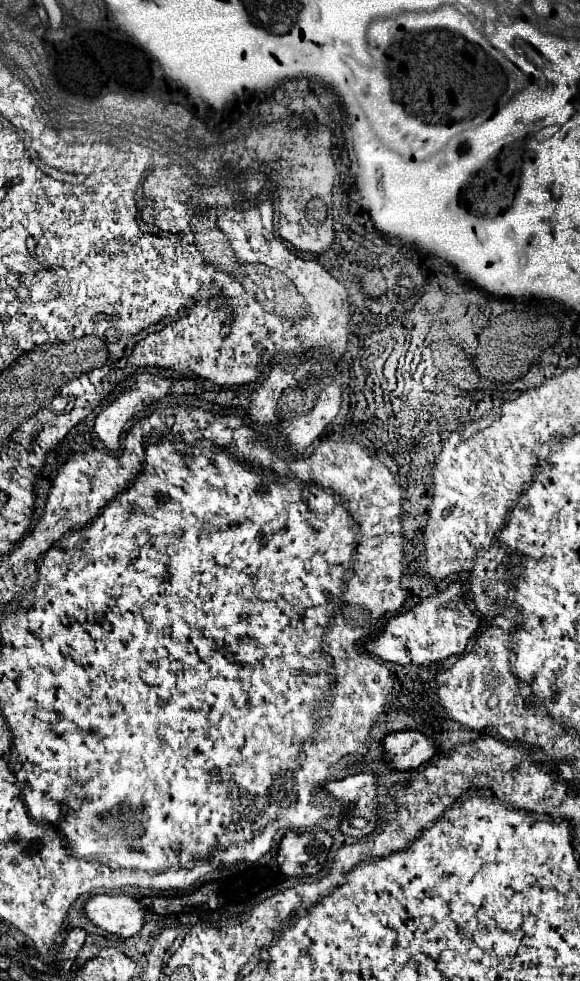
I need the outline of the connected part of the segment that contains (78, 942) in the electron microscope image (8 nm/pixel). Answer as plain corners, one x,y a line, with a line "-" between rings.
73,928
73,930
69,932
69,936
67,936
67,940
65,940
65,948
61,950
61,956
75,960
75,956
77,956
79,948
83,946
83,942
85,942
85,930

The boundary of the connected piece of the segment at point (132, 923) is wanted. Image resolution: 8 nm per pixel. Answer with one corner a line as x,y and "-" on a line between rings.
103,894
87,900
85,914
95,926
121,938
129,938
143,928
149,908
141,906
141,898
129,894

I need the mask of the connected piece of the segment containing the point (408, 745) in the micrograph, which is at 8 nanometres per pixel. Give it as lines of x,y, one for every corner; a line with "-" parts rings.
417,730
389,734
383,740
383,748
385,748
385,758
397,770
419,768
439,752
437,742

